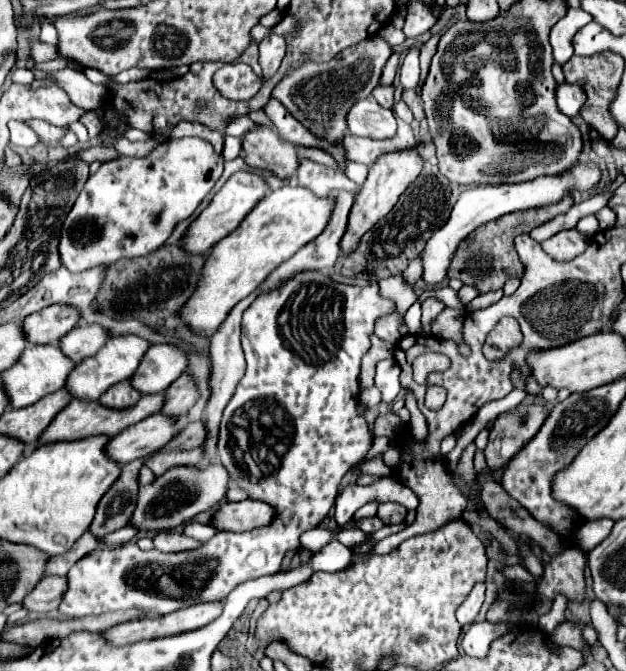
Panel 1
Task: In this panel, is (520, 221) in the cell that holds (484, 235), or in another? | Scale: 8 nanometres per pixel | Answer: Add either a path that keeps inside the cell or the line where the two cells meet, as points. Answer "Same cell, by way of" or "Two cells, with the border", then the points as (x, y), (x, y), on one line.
Same cell, by way of (502, 227)

